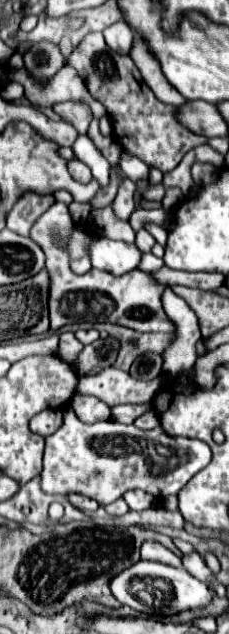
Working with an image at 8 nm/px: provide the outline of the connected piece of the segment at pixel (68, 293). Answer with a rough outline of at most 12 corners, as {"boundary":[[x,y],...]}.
{"boundary":[[65,203],[31,227],[51,275],[51,329],[117,323],[175,333],[161,287],[139,269],[75,275],[49,231],[69,227]]}

